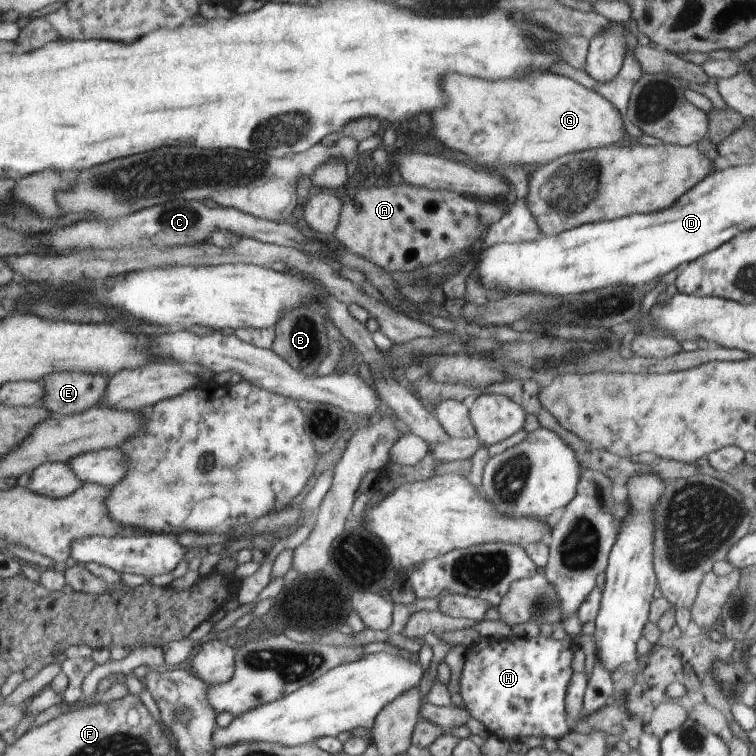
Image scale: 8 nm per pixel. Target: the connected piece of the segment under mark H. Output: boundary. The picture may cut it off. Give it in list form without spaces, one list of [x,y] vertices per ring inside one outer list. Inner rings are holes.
[[[538,636],[535,638],[503,638],[498,642],[487,642],[485,638],[476,643],[471,650],[466,650],[465,662],[463,664],[463,669],[461,674],[459,674],[459,696],[463,700],[464,710],[468,713],[468,716],[480,722],[486,729],[487,733],[493,735],[497,739],[511,742],[515,740],[521,740],[521,738],[529,738],[529,736],[535,737],[537,739],[548,740],[563,738],[564,735],[567,735],[567,724],[563,722],[563,692],[565,688],[569,688],[567,682],[571,677],[571,646],[569,646],[569,638],[565,638],[560,642],[557,640],[551,640],[551,638],[543,638],[543,636]]]

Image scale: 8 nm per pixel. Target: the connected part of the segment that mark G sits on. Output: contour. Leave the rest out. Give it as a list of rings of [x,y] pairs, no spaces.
[[[531,71],[522,77],[487,80],[443,74],[443,90],[447,90],[447,106],[439,114],[431,114],[431,132],[445,147],[468,156],[480,165],[545,165],[568,153],[602,148],[627,142],[619,110],[593,89],[549,71]]]

